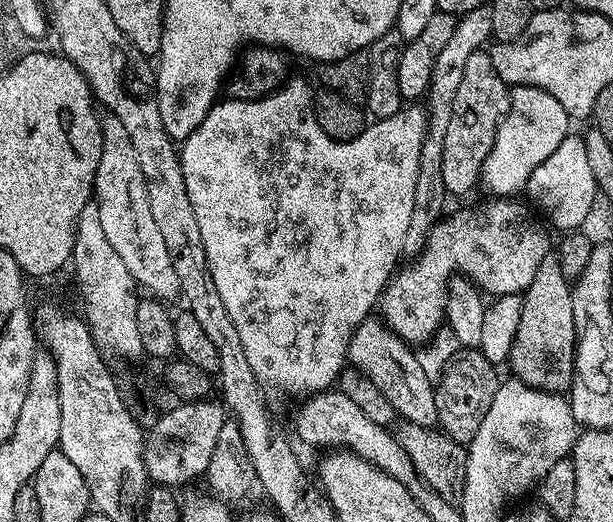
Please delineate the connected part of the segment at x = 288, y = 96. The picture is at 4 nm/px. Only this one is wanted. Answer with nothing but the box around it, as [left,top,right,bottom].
[180,76,428,396]

